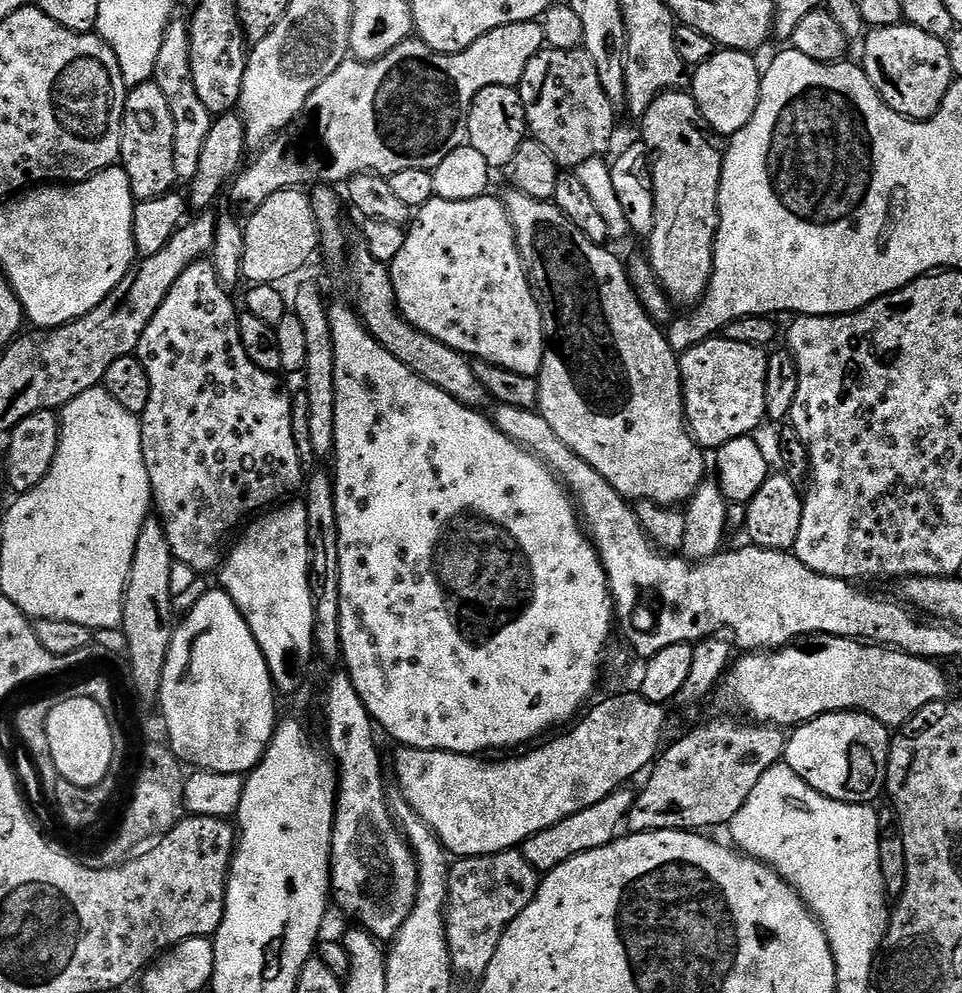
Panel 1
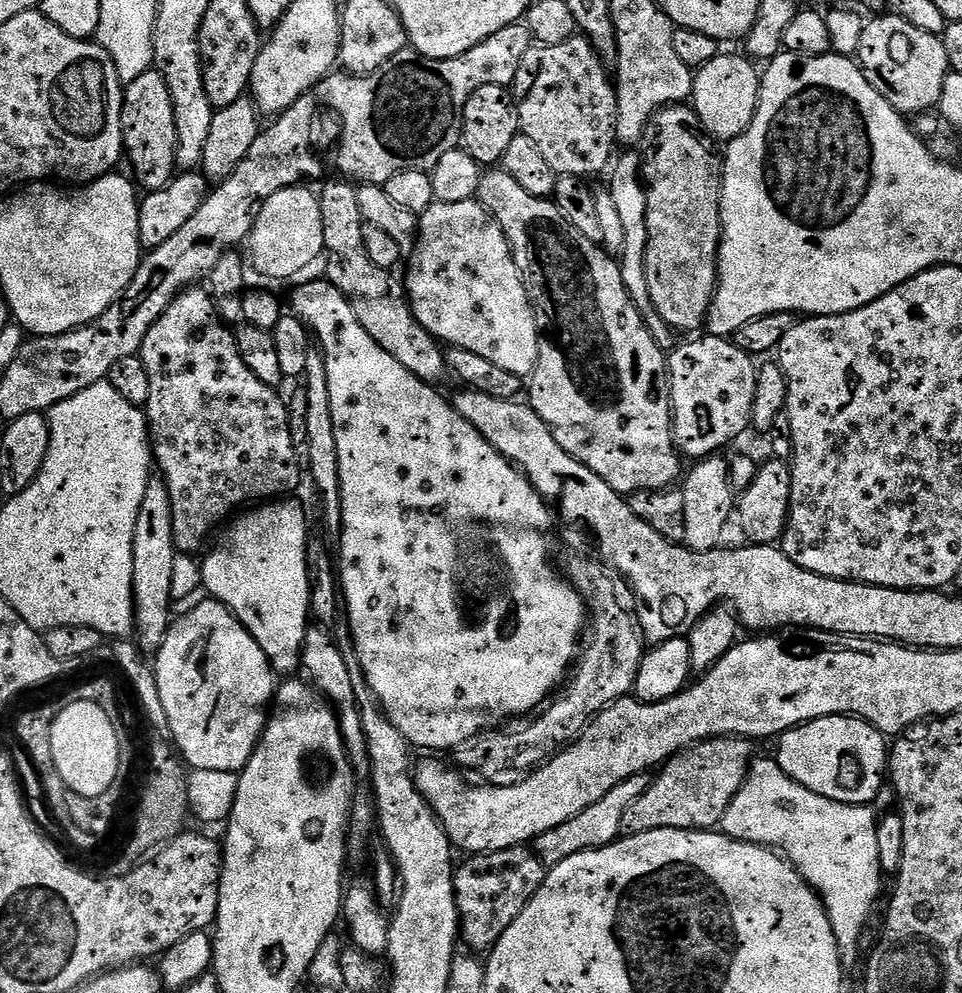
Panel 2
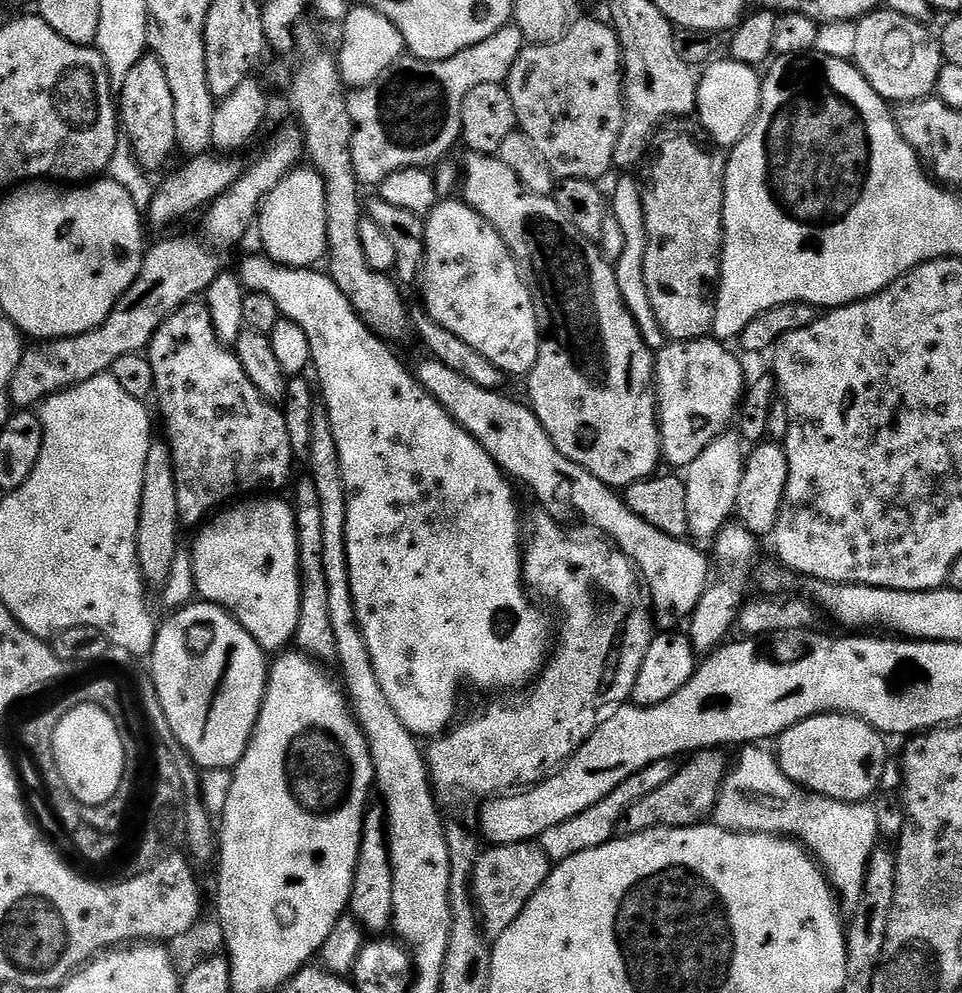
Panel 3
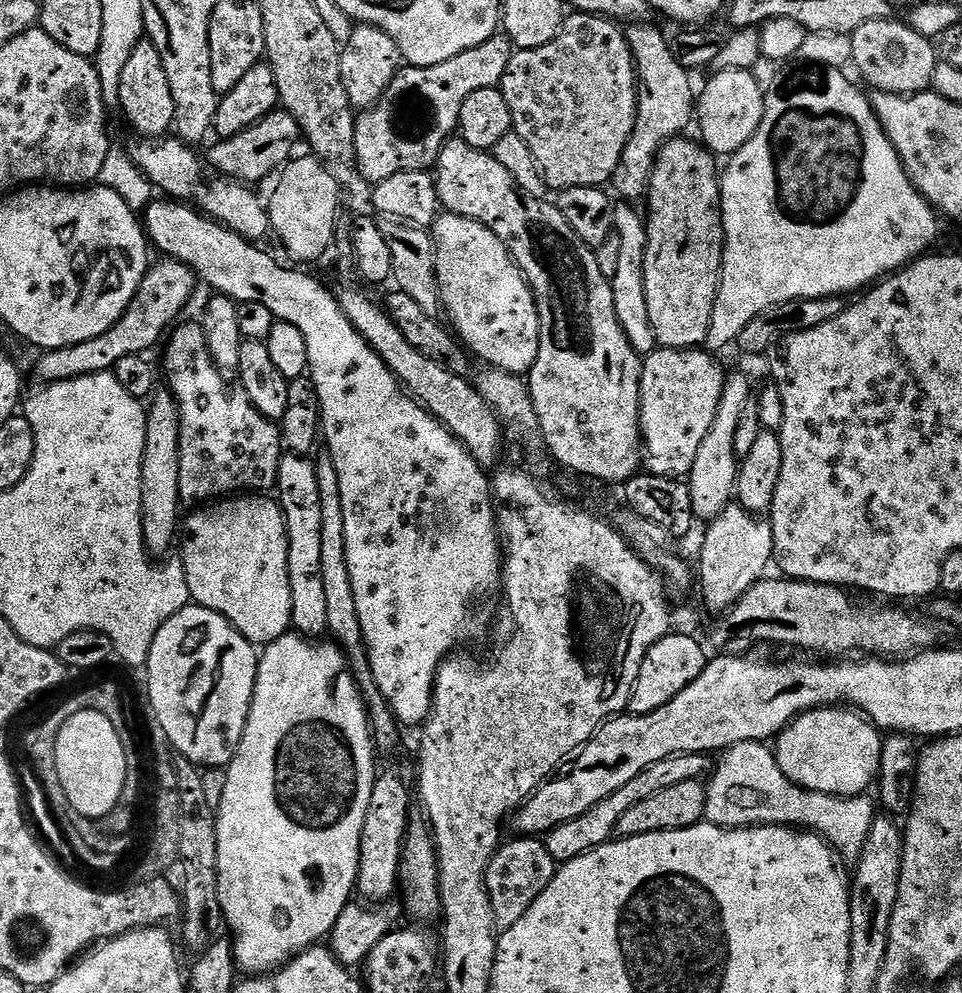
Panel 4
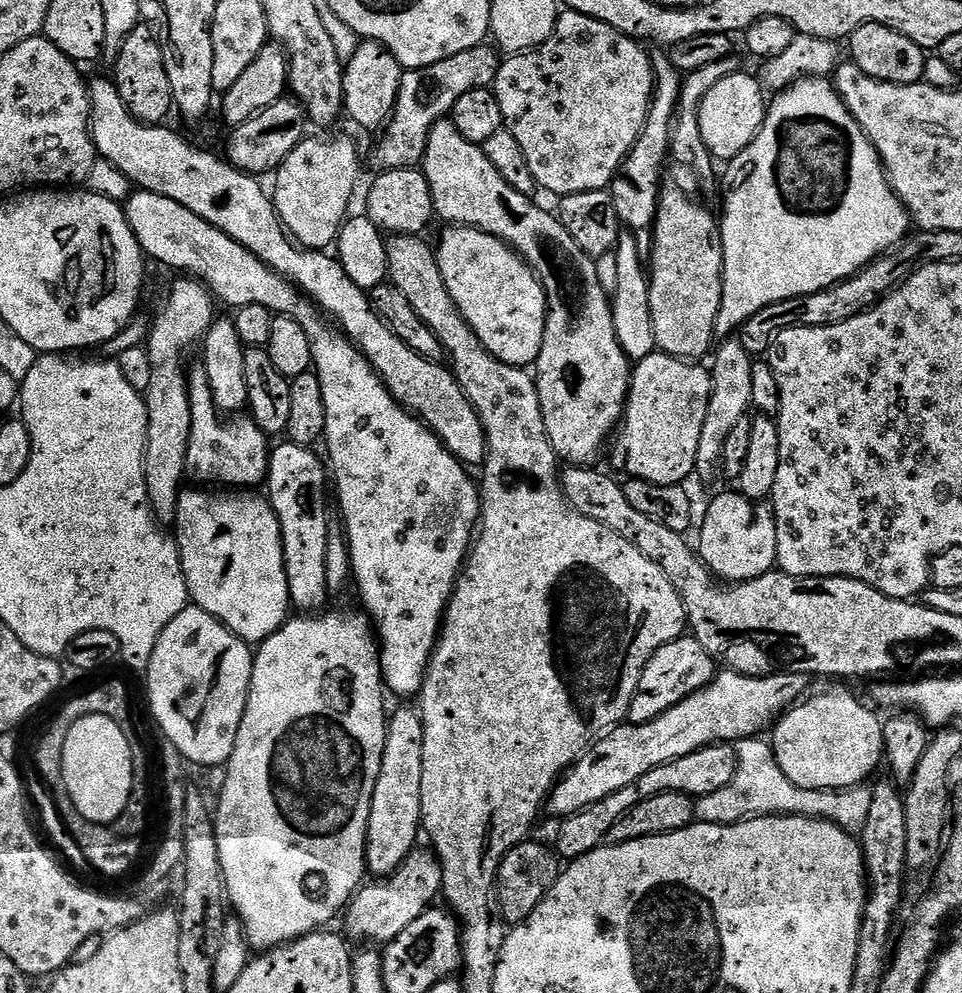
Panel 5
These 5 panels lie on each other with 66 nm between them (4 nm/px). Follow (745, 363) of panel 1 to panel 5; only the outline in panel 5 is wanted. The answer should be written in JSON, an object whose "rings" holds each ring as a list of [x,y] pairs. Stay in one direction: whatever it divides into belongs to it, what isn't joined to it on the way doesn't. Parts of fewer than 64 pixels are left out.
{"rings":[[[659,350],[635,361],[624,418],[614,436],[616,449],[612,452],[612,464],[617,473],[625,472],[625,477],[634,480],[683,485],[684,479],[696,472],[698,438],[702,438],[702,422],[706,422],[706,406],[710,406],[712,393],[712,373],[702,365],[700,362],[679,360],[677,356],[667,356]]]}

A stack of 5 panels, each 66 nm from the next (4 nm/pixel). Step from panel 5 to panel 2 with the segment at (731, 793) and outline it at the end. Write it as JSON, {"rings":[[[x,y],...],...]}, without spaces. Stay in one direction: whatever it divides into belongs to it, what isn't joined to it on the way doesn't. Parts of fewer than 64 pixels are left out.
{"rings":[[[768,758],[757,759],[753,763],[742,790],[734,794],[734,802],[730,802],[726,814],[719,822],[724,835],[732,840],[771,848],[798,869],[800,876],[824,901],[824,909],[828,912],[843,963],[848,966],[856,960],[864,927],[867,926],[868,919],[872,916],[872,907],[880,896],[882,873],[878,862],[878,816],[872,810],[863,804],[843,804],[830,798],[822,798],[822,794],[814,794],[814,790],[794,782],[794,778],[781,770],[775,759]]]}

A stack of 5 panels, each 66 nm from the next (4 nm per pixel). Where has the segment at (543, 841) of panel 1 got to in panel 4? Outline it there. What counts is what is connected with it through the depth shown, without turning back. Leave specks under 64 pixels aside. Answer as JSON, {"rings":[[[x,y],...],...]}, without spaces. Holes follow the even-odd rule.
{"rings":[[[687,752],[681,756],[662,758],[662,762],[654,762],[654,766],[646,766],[638,778],[630,778],[622,790],[614,790],[610,798],[598,802],[598,806],[590,806],[586,814],[578,814],[578,818],[570,818],[570,822],[562,822],[562,826],[554,826],[543,837],[546,850],[550,850],[550,858],[556,860],[557,865],[570,862],[598,846],[609,843],[616,836],[618,818],[626,814],[638,802],[650,798],[650,794],[658,794],[658,790],[666,790],[666,786],[678,786],[678,782],[690,782],[707,777],[713,771],[714,764],[707,755],[698,752]],[[705,775],[705,776],[704,776]]]}

